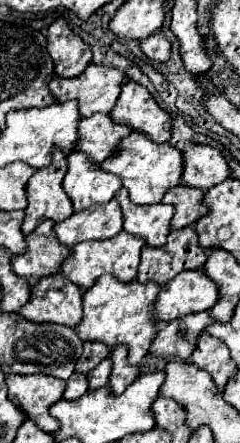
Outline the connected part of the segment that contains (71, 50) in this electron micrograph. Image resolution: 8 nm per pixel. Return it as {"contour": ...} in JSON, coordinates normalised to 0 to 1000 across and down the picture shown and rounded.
{"contour":[[[233,43],[200,61],[200,115],[242,174],[317,174],[383,138],[383,111],[292,70],[267,43]]]}

